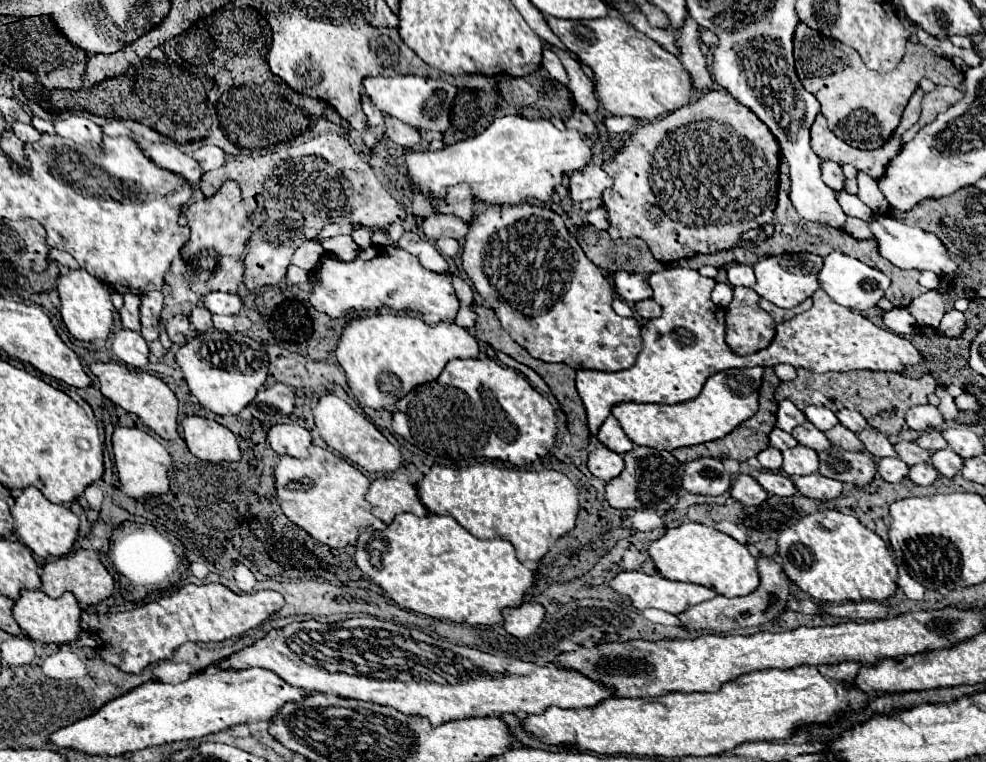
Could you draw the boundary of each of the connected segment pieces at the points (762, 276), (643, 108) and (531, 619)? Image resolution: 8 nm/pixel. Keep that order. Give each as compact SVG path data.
M781 254L781 256L763 258L753 266L757 276L757 284L753 286L753 290L761 298L773 302L779 308L793 308L801 304L805 298L813 296L813 292L819 288L817 274L821 272L821 266L823 266L823 258L815 254Z
M609 14L599 20L561 20L547 16L547 24L561 42L593 70L595 94L603 108L613 116L653 120L689 104L693 86L691 76L685 72L681 62L621 20L621 16Z
M525 602L517 608L505 608L503 618L503 626L511 636L527 638L541 626L545 618L545 608L539 602Z

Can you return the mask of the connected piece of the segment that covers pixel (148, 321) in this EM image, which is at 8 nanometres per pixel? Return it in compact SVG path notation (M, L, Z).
M161 292L141 294L141 336L147 342L153 342L159 338L161 310L163 310L163 294Z

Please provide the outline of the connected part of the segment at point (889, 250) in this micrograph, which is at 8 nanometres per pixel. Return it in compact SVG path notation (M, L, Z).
M875 214L867 224L869 224L869 230L873 232L873 238L877 240L879 254L883 258L887 258L891 264L895 264L897 268L903 268L903 270L909 270L909 268L931 270L939 276L951 274L951 272L957 270L955 262L947 254L947 248L941 244L941 240L935 234L929 234L921 228L907 226L907 224L891 218L891 216L885 216L885 214Z

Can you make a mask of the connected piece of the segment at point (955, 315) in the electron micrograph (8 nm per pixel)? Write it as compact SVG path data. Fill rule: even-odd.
M951 310L951 312L947 312L943 316L939 332L945 334L945 336L949 336L949 338L959 338L963 334L963 330L965 330L965 324L967 324L967 320L965 320L963 312Z

